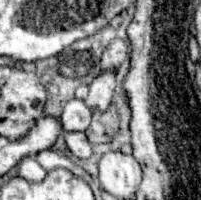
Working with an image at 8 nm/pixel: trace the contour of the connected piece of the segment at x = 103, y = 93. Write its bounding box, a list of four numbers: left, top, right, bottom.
[84,70,118,110]

